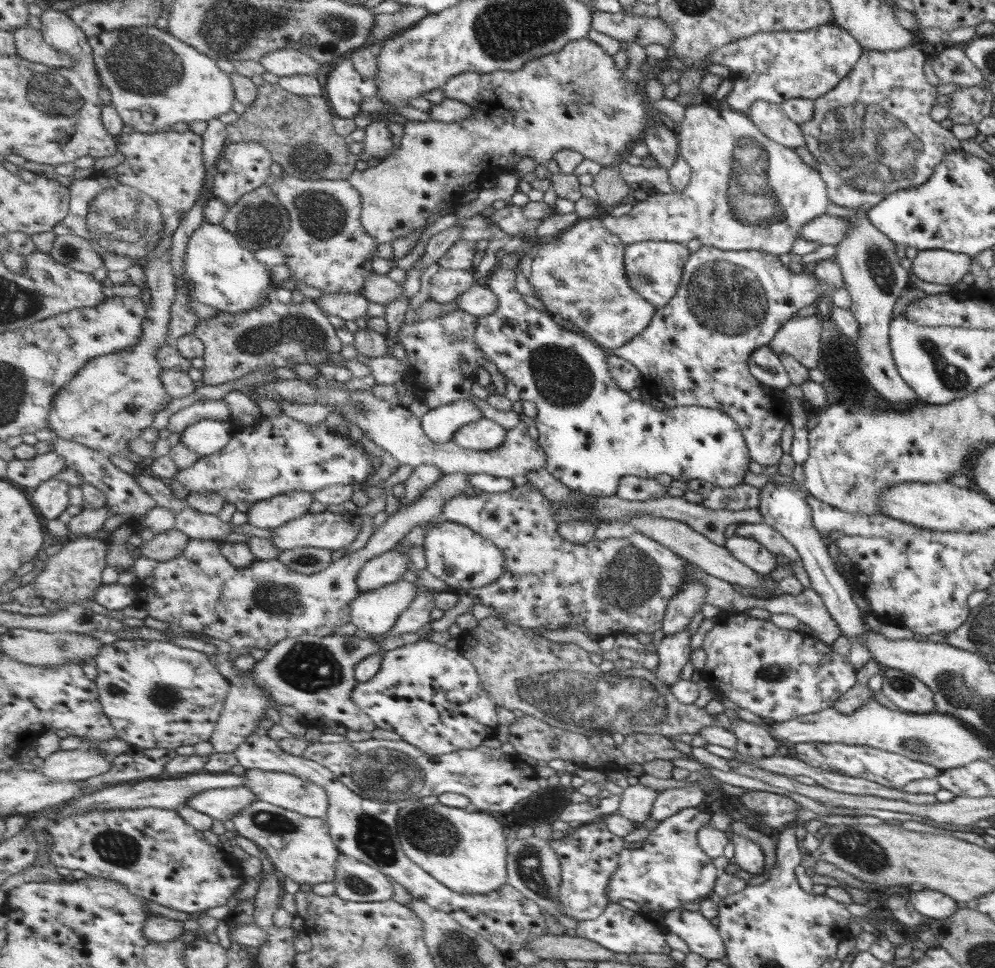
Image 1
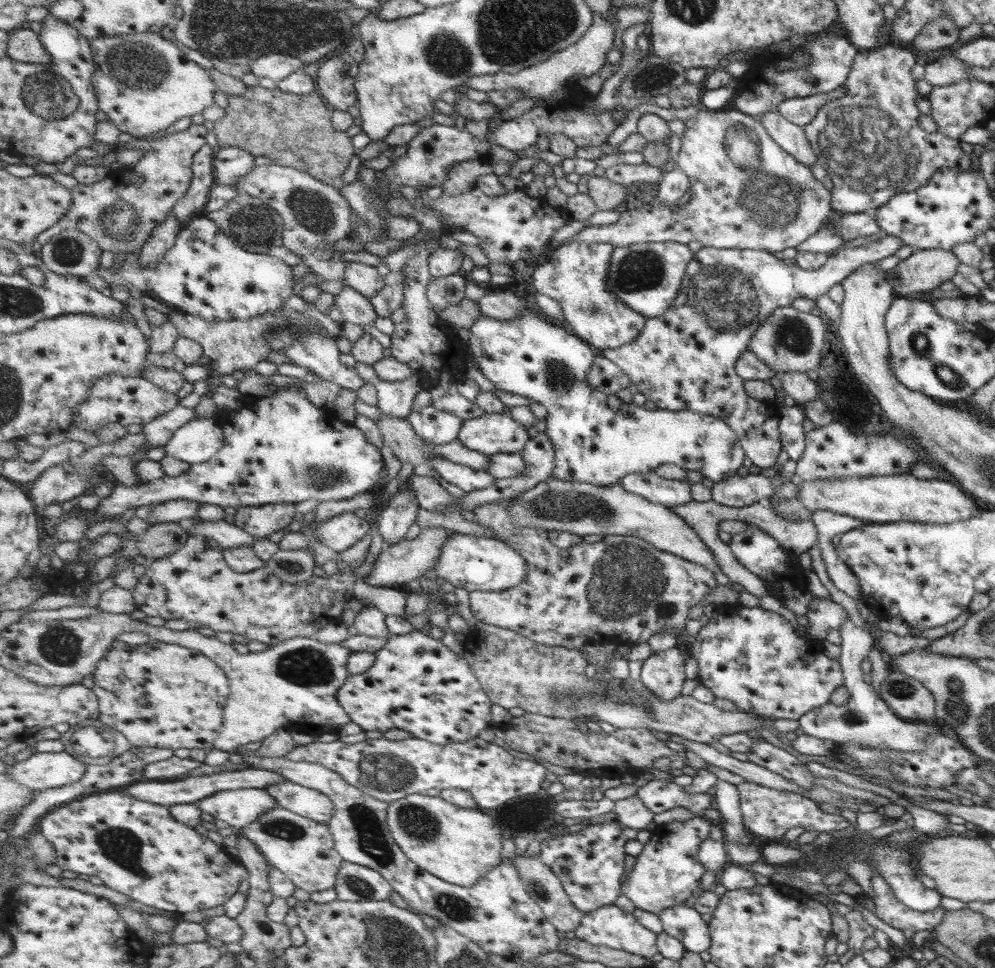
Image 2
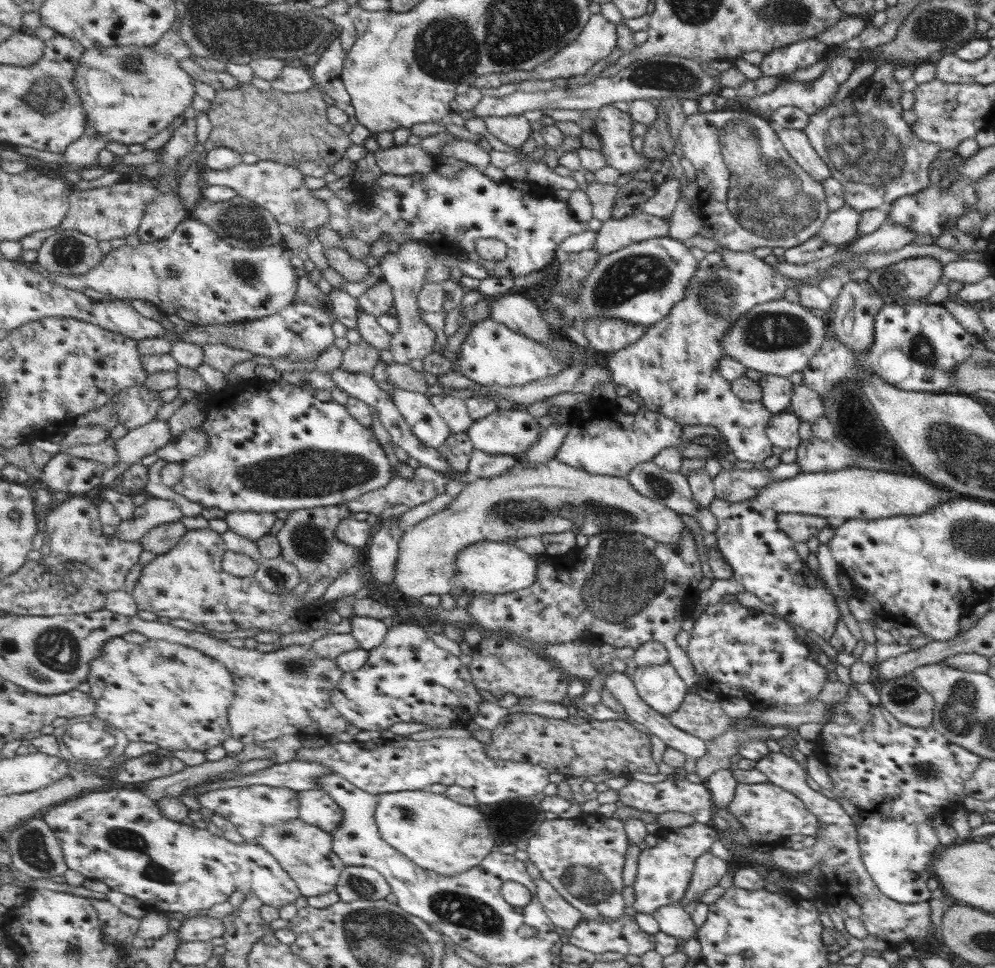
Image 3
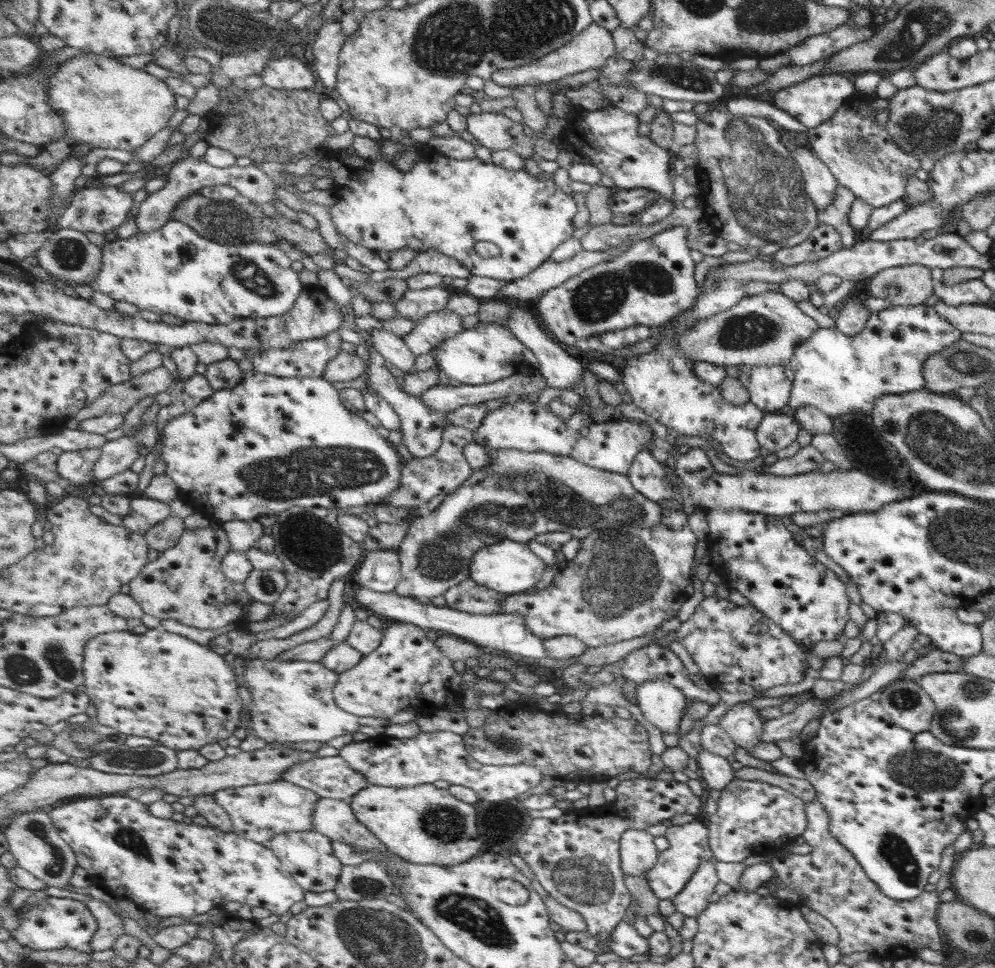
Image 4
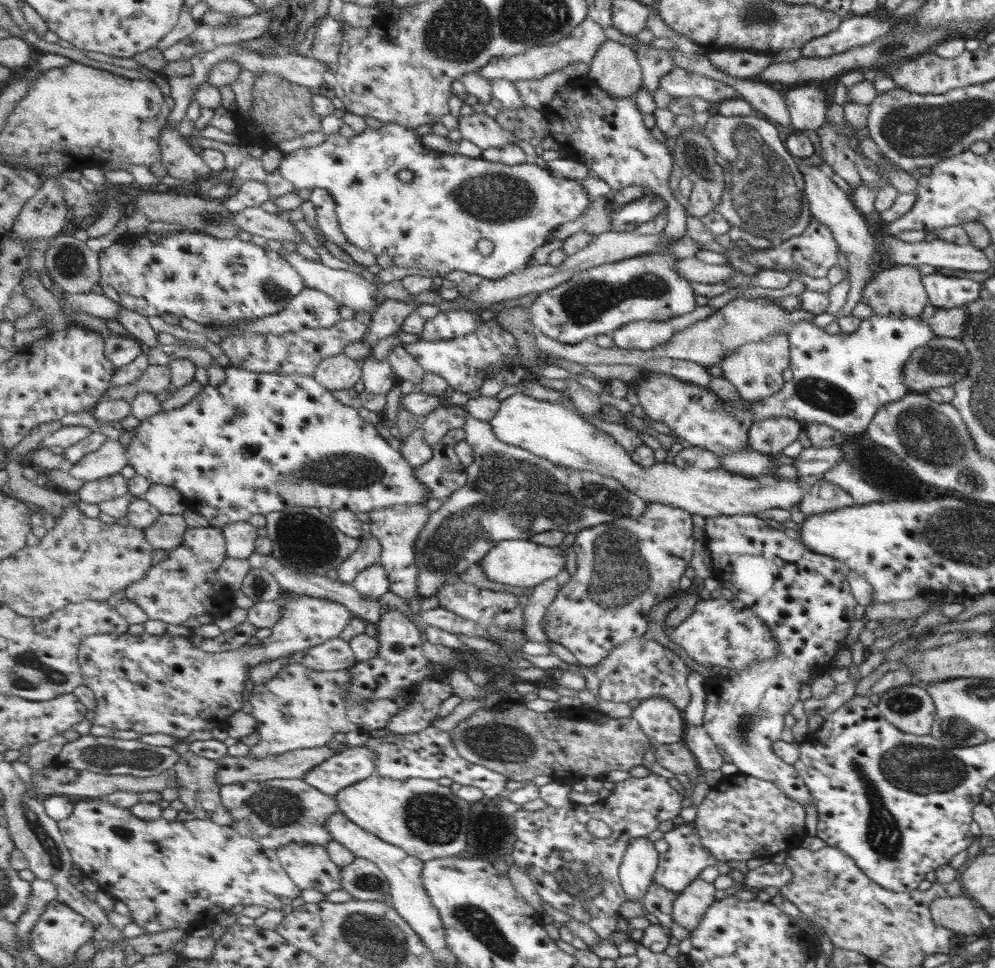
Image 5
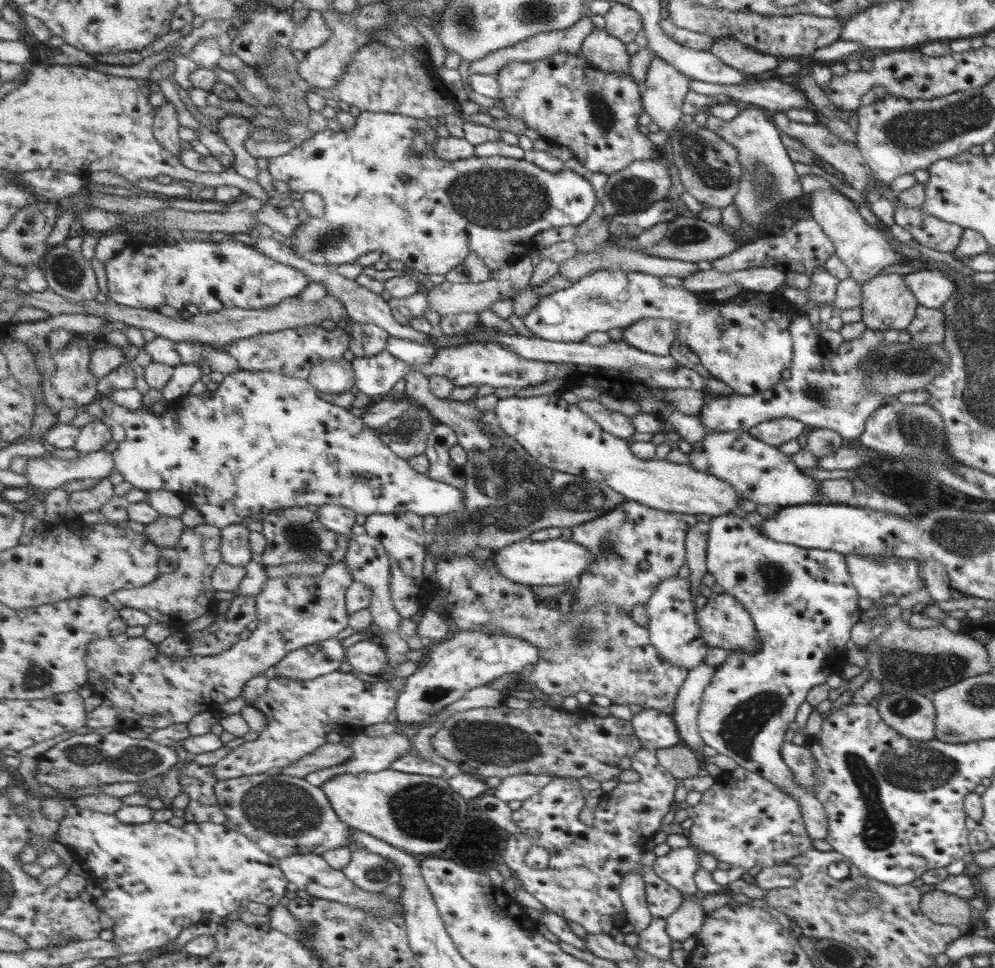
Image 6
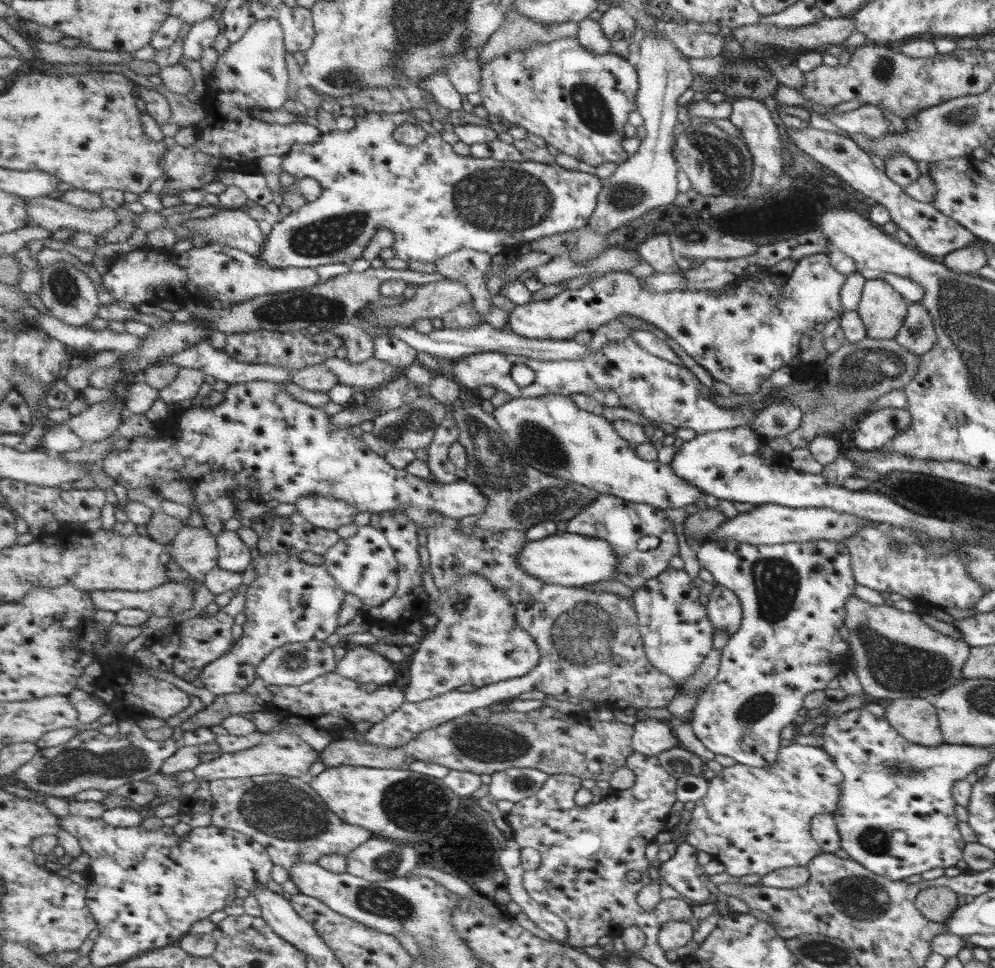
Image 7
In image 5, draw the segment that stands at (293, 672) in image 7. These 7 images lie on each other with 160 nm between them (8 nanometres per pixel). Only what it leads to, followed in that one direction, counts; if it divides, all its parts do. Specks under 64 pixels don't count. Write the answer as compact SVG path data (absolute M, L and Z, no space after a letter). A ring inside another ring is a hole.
M341 638L328 640L323 644L311 647L301 662L319 672L346 672L358 663L350 641Z

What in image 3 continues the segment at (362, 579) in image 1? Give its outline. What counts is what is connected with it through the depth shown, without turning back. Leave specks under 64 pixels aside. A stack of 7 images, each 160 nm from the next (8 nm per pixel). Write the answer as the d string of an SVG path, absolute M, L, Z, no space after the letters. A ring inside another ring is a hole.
M553 457L547 465L533 467L518 459L517 465L503 476L474 478L443 512L430 516L404 533L400 540L400 554L395 568L394 582L407 599L418 599L425 594L451 594L460 586L456 573L457 558L469 545L485 541L507 542L508 538L541 537L543 534L575 532L590 538L602 532L635 532L653 537L663 544L682 541L686 530L680 513L665 507L660 501L641 495L627 477L605 476L577 469Z

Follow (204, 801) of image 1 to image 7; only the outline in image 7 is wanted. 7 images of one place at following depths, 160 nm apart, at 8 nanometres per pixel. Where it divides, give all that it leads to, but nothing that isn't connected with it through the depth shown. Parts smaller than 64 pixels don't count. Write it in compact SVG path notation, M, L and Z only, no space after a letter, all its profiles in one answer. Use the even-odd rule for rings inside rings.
M268 774L249 778L223 778L210 781L214 796L213 825L237 829L268 849L274 864L290 872L300 862L317 863L323 855L348 856L373 836L362 826L349 824L301 778Z

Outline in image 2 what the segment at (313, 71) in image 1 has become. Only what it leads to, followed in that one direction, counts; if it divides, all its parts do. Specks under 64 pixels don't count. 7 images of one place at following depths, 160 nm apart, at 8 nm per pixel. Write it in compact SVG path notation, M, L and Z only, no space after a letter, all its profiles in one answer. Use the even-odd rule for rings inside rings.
M273 53L261 56L250 64L253 75L263 77L275 82L288 79L293 72L305 70L304 61L296 56Z

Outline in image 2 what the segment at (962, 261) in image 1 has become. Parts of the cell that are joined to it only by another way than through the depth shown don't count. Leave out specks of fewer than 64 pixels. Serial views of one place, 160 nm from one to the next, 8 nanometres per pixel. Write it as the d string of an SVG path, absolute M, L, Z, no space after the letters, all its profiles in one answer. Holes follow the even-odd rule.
M941 249L913 250L910 256L901 259L893 269L884 272L886 281L890 284L892 296L912 297L922 292L930 292L940 286L942 282L949 281L956 273L958 260L951 251Z

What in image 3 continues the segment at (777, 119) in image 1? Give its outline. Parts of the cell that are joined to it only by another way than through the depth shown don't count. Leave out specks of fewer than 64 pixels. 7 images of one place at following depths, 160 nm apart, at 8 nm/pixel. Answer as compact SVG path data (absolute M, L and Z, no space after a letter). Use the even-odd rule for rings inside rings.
M772 124L774 133L782 142L788 155L815 181L820 184L822 180L831 176L830 170L817 156L808 143L802 131L792 128L781 128Z

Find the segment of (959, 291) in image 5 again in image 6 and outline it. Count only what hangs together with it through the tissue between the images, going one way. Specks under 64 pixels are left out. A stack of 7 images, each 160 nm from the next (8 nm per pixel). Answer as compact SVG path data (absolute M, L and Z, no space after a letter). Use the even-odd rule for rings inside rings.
M918 267L902 277L915 300L925 308L939 309L944 301L956 292L956 284L940 268L928 271L924 267Z

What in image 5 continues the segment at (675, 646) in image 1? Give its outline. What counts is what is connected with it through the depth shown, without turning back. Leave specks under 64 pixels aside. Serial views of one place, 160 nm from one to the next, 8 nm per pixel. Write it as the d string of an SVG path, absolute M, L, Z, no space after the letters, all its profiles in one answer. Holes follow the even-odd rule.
M667 698L643 700L634 710L633 718L655 744L684 742L687 726L679 712Z

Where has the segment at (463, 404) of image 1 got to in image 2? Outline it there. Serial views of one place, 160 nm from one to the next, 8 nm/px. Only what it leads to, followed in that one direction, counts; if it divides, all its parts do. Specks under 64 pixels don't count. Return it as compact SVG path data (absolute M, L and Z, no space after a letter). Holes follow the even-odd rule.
M432 404L412 410L407 420L425 442L435 445L454 442L464 424L464 421L453 416L453 413L439 410Z

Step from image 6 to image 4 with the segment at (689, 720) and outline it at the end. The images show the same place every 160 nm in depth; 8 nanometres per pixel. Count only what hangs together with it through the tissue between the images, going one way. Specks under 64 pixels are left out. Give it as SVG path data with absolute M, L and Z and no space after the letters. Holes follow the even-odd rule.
M701 748L697 754L700 779L705 788L723 790L735 781L733 769L727 760L721 756L715 756L712 752Z

